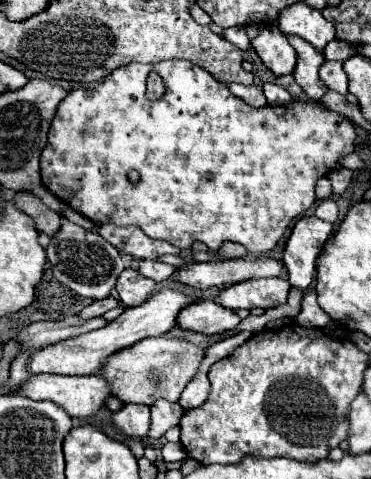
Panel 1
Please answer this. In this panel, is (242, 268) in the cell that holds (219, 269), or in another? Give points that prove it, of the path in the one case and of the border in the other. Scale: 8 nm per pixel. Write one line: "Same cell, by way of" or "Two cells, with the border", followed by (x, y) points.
Same cell, by way of (231, 268)

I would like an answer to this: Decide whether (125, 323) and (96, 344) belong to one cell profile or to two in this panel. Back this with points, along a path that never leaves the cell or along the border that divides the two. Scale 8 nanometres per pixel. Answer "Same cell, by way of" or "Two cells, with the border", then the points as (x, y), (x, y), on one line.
Same cell, by way of (116, 334)

